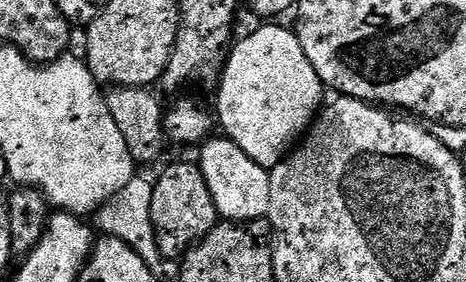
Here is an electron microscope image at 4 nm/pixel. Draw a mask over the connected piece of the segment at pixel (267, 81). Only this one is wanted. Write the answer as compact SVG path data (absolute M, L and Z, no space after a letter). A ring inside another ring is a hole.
M279 23L260 24L263 26L256 33L249 34L244 41L236 40L217 81L217 86L219 85L217 121L218 124L219 121L223 124L222 132L228 141L241 147L241 151L245 151L249 159L253 159L261 168L268 171L280 165L296 142L311 128L324 104L323 93L325 94L323 80L317 75L317 71L313 71L298 37L290 28L282 29L275 24Z

